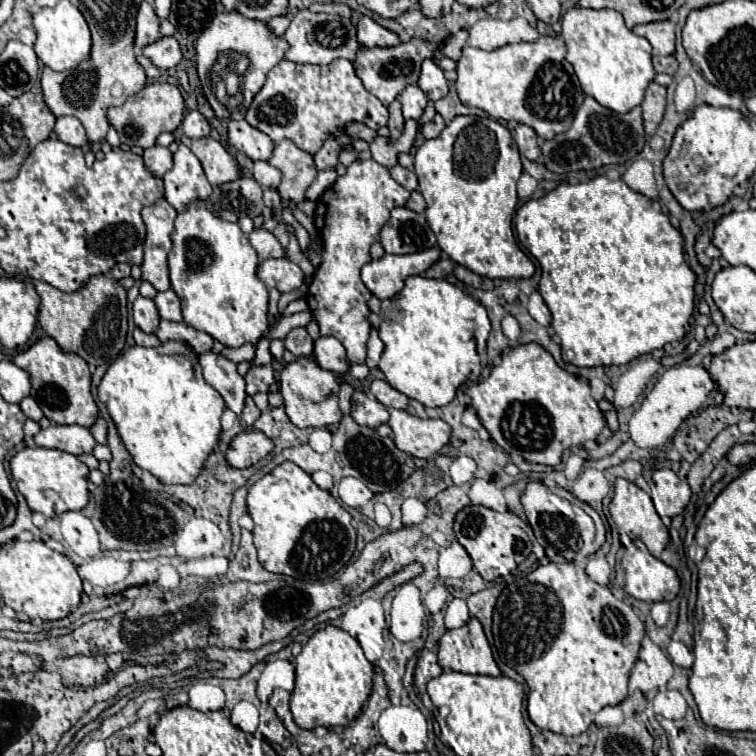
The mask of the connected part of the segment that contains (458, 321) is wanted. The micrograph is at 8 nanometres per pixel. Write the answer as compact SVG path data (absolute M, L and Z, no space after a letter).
M422 275L408 277L404 289L396 297L382 301L380 315L382 323L378 331L386 349L378 367L384 373L390 387L404 393L408 399L420 401L424 407L448 405L454 399L456 389L468 379L472 365L478 363L482 355L486 355L490 319L484 305L444 279L428 279Z

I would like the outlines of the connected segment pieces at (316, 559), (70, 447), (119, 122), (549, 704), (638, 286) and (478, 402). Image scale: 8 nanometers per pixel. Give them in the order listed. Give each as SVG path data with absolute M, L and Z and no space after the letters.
M282 463L258 479L248 491L248 511L254 519L254 545L260 563L272 573L306 581L336 577L352 559L356 529L352 515L296 463Z
M50 425L48 429L40 429L32 439L38 447L60 449L72 455L92 453L96 445L92 433L80 425Z
M150 83L150 85L142 87L136 95L128 97L122 107L114 107L108 111L108 119L116 127L122 143L126 143L130 147L140 145L142 149L156 145L158 135L164 129L168 129L170 123L172 123L172 131L174 131L182 123L182 117L184 117L184 97L182 97L180 89L170 83Z
M548 563L502 589L494 607L492 633L500 659L516 669L530 689L528 715L532 723L560 735L580 735L602 707L626 699L628 675L644 639L644 623L632 607L616 599L608 587L592 581L584 569L574 563Z
M600 175L594 177L586 183L578 183L578 185L570 185L570 183L562 183L556 189L552 189L550 193L546 193L540 199L530 199L526 201L518 211L516 211L516 233L520 243L540 261L542 267L542 279L538 285L540 295L544 297L550 313L552 313L552 327L556 331L556 335L560 337L560 347L562 347L562 359L567 364L576 365L576 367L598 367L598 365L626 365L632 359L640 357L640 355L648 355L654 349L662 349L666 343L682 341L684 335L690 329L690 317L694 311L694 299L696 299L696 275L694 271L688 267L688 263L684 261L684 237L680 235L680 231L670 223L668 215L662 213L660 203L656 199L650 199L634 189L630 189L622 179L610 181L608 177Z
M538 343L512 347L508 355L502 357L500 365L492 369L488 379L482 379L480 383L468 387L466 393L470 395L472 407L482 419L482 425L488 429L492 441L498 443L510 455L520 453L530 463L558 465L566 449L570 449L572 445L584 445L586 441L596 439L606 425L606 419L598 407L598 401L590 393L590 385L584 381L578 381L578 377L560 369L552 359L552 355Z

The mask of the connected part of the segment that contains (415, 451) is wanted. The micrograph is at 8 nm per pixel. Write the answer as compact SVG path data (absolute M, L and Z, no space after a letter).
M388 409L394 443L400 451L428 459L434 457L448 441L452 427L442 419L420 419L402 409Z

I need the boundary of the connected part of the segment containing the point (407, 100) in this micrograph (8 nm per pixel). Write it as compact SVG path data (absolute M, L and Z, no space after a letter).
M408 85L398 99L402 103L402 113L406 119L418 119L428 105L428 97L418 85Z

